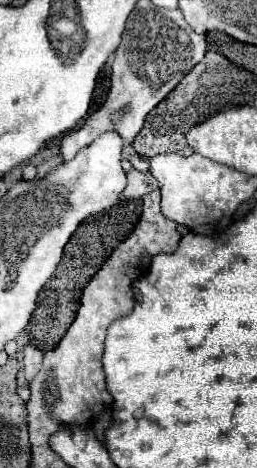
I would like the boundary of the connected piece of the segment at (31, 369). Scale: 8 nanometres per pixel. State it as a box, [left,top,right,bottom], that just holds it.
[22,346,44,382]

